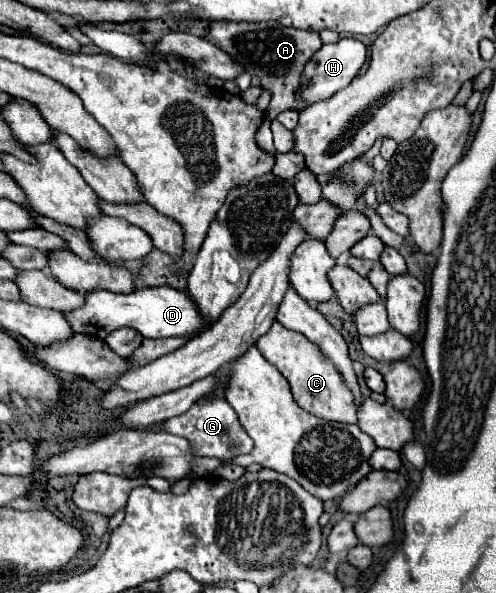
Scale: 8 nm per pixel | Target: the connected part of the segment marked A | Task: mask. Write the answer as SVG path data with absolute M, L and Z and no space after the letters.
M211 22L209 30L211 42L215 42L221 50L231 54L245 70L251 70L253 74L259 76L261 88L271 90L273 98L271 104L265 112L267 120L275 120L277 114L285 110L303 110L303 104L295 100L295 92L299 90L299 80L303 66L307 60L317 52L323 44L317 32L311 30L295 30L295 28L285 28L279 22Z

